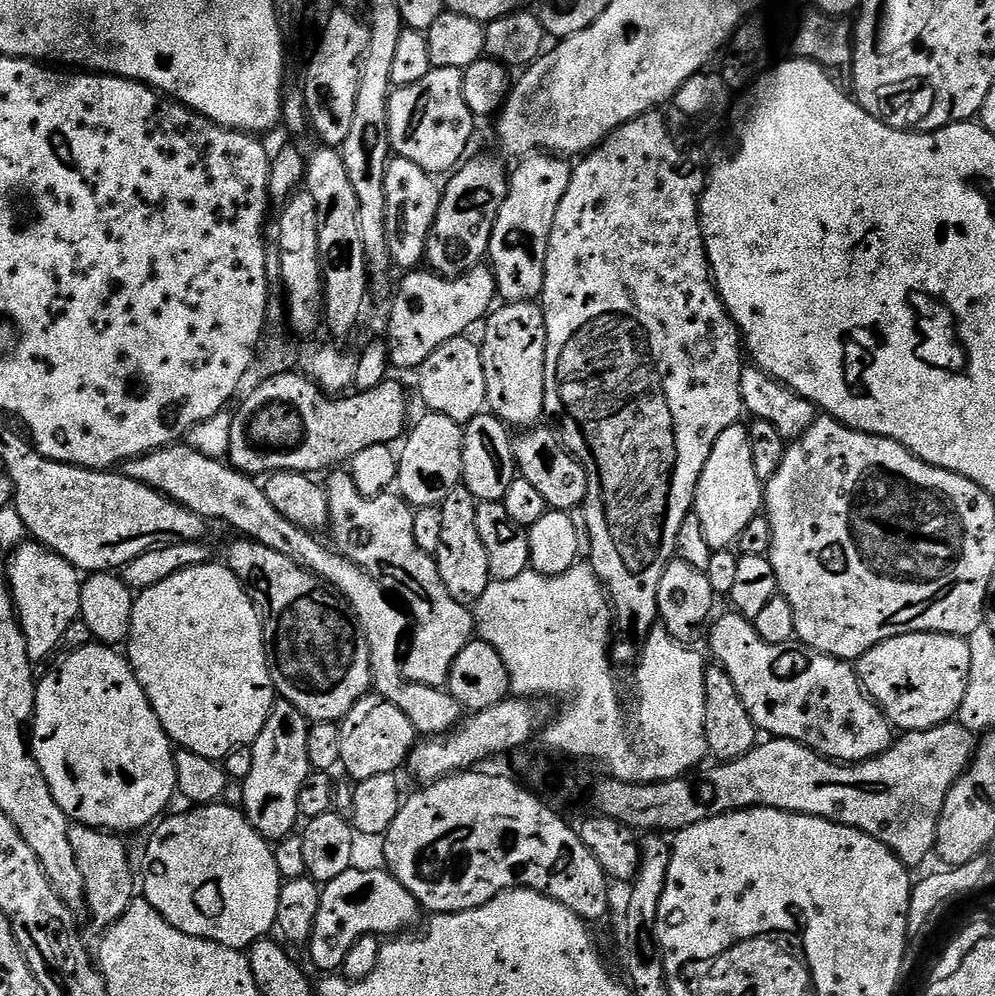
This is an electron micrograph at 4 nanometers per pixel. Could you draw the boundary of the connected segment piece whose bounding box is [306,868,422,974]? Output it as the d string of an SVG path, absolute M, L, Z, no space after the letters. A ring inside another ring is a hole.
M348 868L346 874L338 874L338 878L323 885L318 906L318 918L314 918L314 930L312 937L307 942L306 951L312 955L314 967L321 968L324 974L332 974L343 969L346 954L350 950L350 946L354 946L354 942L358 942L358 938L363 936L392 938L397 934L407 933L409 930L415 929L412 927L419 922L420 915L422 915L422 909L414 898L414 894L410 894L410 890L406 890L406 886L399 884L391 872L384 868L376 870Z

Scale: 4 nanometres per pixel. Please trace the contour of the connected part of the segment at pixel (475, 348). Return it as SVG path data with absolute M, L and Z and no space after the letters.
M467 335L456 336L450 342L442 342L426 362L418 369L420 396L428 412L437 412L461 426L485 411L488 403L486 394L486 370L482 370L480 345Z

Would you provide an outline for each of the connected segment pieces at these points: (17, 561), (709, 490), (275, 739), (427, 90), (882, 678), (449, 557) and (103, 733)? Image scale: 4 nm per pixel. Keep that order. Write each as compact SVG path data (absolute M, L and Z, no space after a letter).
M35 542L22 543L7 557L7 562L8 586L16 606L16 618L28 639L28 658L39 662L60 648L66 626L79 617L82 576L66 558Z
M740 422L734 423L722 430L722 434L718 434L718 442L714 442L714 450L710 450L710 458L706 458L706 466L702 466L702 474L698 478L694 512L701 523L706 542L714 550L731 549L739 541L742 530L750 526L755 516L761 515L763 502L764 488L757 472L754 471L754 454L750 454L747 427Z
M279 699L273 705L262 734L251 745L251 770L241 785L242 808L249 823L270 842L279 842L291 835L296 822L299 823L298 796L312 771L309 762L309 727L310 722L292 703Z
M432 67L426 78L418 78L418 82L410 82L410 86L389 95L388 137L395 155L410 158L410 162L437 178L447 177L460 167L469 155L468 143L478 124L470 106L466 106L466 98L462 98L463 81L461 69Z
M945 632L902 634L871 648L855 661L854 667L865 693L884 711L893 729L901 733L925 732L927 728L949 723L959 713L970 682L970 646L965 637Z
M461 486L450 490L443 504L439 505L442 514L442 542L438 542L434 559L438 574L442 574L442 582L446 582L446 590L450 590L450 598L465 606L475 606L493 582L490 558L486 558L486 546L482 546L482 538L478 534L477 503L476 496Z
M93 642L87 644L82 650L67 653L64 661L57 666L53 672L48 672L44 677L39 677L36 686L36 708L32 712L30 721L30 751L32 757L38 762L50 790L54 794L54 802L62 806L62 810L68 816L69 821L77 824L85 824L91 828L102 828L117 834L124 832L136 832L139 828L155 825L169 811L168 803L172 800L172 795L177 795L176 787L176 752L174 751L174 741L168 737L168 731L162 726L158 714L150 706L138 678L134 674L132 665L128 663L123 655L120 656L115 647Z

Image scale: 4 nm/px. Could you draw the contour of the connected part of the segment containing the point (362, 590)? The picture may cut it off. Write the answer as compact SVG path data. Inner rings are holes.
M184 442L169 444L156 452L147 452L145 456L138 456L135 460L125 460L122 472L134 482L142 482L167 496L180 507L189 508L194 514L203 516L205 521L221 520L224 524L233 524L240 531L237 533L241 537L257 540L259 544L270 546L270 550L278 550L282 558L290 558L290 562L306 569L313 577L335 589L352 605L356 621L364 630L364 637L370 646L370 670L375 695L390 702L390 706L398 706L398 710L402 710L402 714L410 718L414 730L421 737L445 735L460 723L460 703L447 690L422 686L404 676L404 665L401 657L396 657L396 651L405 647L406 637L410 632L409 613L403 607L400 609L392 605L393 597L367 570L353 560L347 560L335 547L327 543L324 545L319 540L319 535L299 528L278 513L270 504L263 487L253 477L236 471L224 460L198 454L198 450L189 448Z

